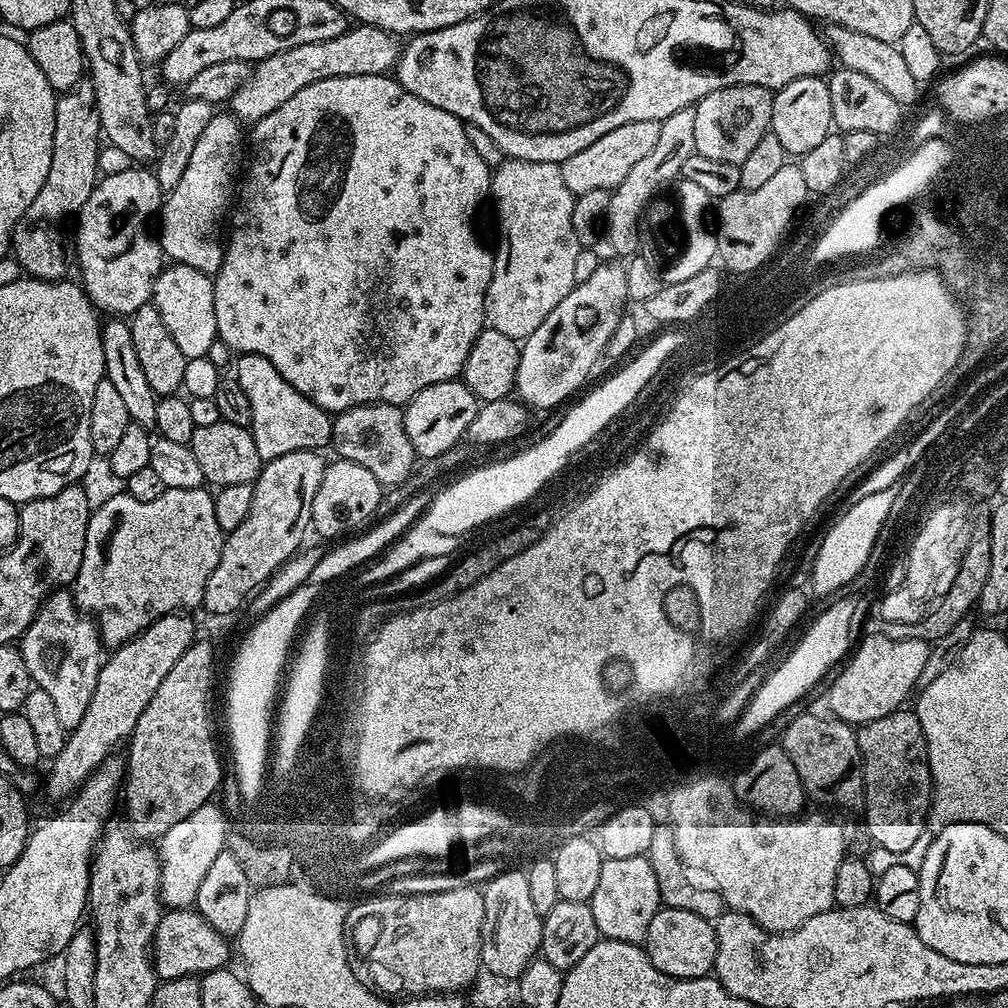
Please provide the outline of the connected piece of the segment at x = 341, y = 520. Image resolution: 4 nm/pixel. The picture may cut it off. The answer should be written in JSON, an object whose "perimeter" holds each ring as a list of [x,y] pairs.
{"perimeter":[[[339,458],[333,459],[333,461],[333,464],[331,461],[325,467],[322,482],[318,485],[318,494],[314,494],[311,531],[317,532],[320,536],[344,538],[363,529],[377,515],[375,512],[380,508],[382,486],[378,482],[378,478],[374,478],[374,474],[370,474],[370,470],[366,470],[366,466],[358,466],[358,462]]]}

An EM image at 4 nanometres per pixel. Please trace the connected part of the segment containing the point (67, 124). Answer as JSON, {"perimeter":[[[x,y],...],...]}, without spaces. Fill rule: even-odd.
{"perimeter":[[[81,82],[56,101],[54,114],[54,146],[50,158],[50,174],[42,182],[42,190],[34,202],[26,206],[26,214],[18,218],[12,231],[11,255],[33,280],[62,280],[69,275],[70,248],[64,245],[63,224],[80,215],[86,198],[90,198],[98,183],[98,165],[102,147],[95,92],[91,83]]]}

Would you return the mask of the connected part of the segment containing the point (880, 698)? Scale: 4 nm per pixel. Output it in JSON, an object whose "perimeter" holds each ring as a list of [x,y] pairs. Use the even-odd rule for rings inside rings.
{"perimeter":[[[882,634],[868,636],[859,644],[860,641],[847,663],[835,673],[836,681],[828,688],[831,715],[853,726],[886,718],[886,714],[897,711],[903,705],[900,703],[908,695],[913,695],[914,689],[920,684],[922,666],[926,666],[930,647],[926,640],[895,640]]]}

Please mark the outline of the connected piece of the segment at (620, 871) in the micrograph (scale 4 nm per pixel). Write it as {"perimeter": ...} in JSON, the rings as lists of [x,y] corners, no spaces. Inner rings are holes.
{"perimeter":[[[647,856],[605,860],[602,874],[598,877],[598,887],[590,903],[594,910],[594,922],[598,922],[598,930],[603,939],[643,945],[646,930],[650,930],[650,921],[662,907],[658,882]]]}

